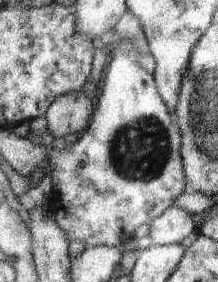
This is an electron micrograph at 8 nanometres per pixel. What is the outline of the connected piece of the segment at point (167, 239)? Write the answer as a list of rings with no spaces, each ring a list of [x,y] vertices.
[[[176,204],[170,206],[156,222],[151,224],[152,244],[170,245],[186,240],[199,228],[193,216],[194,214]]]

